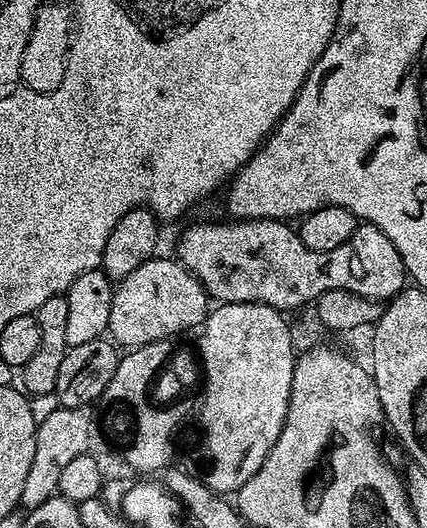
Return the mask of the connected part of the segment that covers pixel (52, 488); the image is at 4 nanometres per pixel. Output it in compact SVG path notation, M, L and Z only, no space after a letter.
M90 408L64 409L53 411L45 420L35 427L35 446L33 447L33 463L29 466L29 475L25 479L25 491L21 502L24 510L45 503L45 499L56 496L61 483L61 474L65 466L77 455L88 452L91 445L91 412Z

